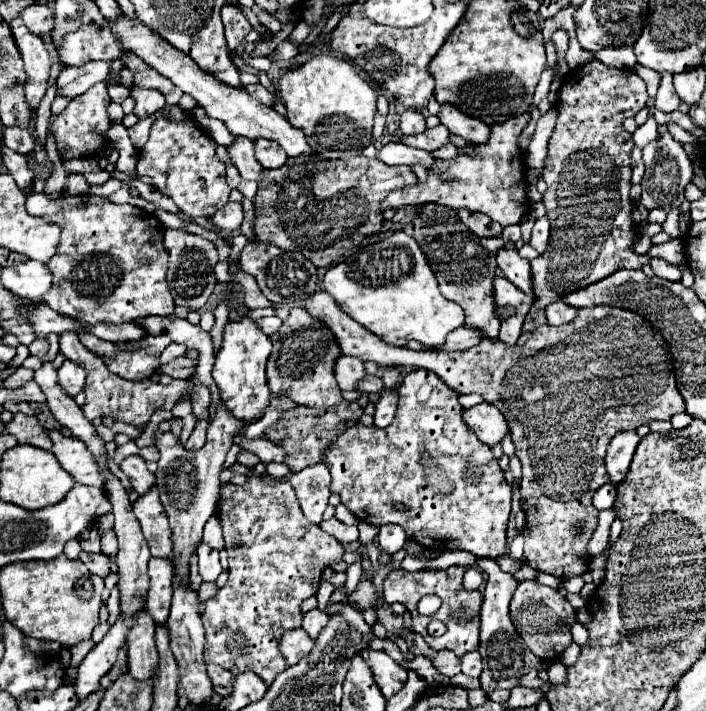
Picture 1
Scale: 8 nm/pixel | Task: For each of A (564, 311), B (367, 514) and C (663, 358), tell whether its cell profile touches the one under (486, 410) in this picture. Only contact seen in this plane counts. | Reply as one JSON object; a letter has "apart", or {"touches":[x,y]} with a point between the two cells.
{"A":"apart","B":{"touches":[473,431]},"C":{"touches":[500,411]}}

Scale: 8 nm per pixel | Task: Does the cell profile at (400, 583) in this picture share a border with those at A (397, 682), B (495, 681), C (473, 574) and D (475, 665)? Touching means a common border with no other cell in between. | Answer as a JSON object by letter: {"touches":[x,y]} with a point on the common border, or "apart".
{"A":"apart","B":{"touches":[479,622]},"C":{"touches":[463,585]},"D":{"touches":[468,652]}}

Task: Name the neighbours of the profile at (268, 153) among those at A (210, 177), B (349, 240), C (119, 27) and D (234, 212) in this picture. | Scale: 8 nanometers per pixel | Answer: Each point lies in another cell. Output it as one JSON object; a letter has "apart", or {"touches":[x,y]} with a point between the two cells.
{"A":"apart","B":{"touches":[279,167]},"C":{"touches":[274,141]},"D":"apart"}

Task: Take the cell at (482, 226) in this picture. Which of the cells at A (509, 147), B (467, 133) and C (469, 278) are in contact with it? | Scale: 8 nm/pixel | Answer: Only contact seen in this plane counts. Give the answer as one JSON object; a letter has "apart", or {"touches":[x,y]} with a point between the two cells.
{"A":{"touches":[482,213]},"B":"apart","C":{"touches":[464,224]}}

